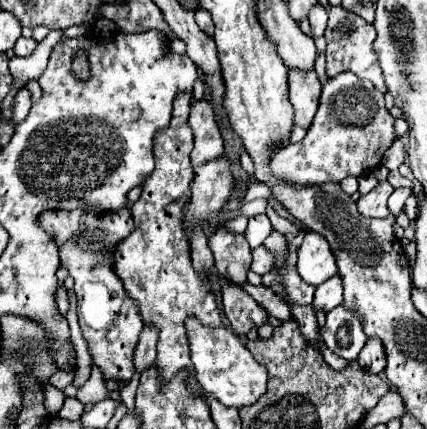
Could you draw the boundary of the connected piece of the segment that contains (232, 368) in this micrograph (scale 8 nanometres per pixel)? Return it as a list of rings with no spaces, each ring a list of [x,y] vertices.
[[[188,316],[186,324],[186,336],[190,344],[190,360],[194,366],[194,376],[198,384],[204,388],[206,394],[220,400],[224,406],[250,406],[254,404],[264,392],[268,382],[268,372],[264,366],[260,366],[230,328],[208,328],[196,320],[196,316]]]

